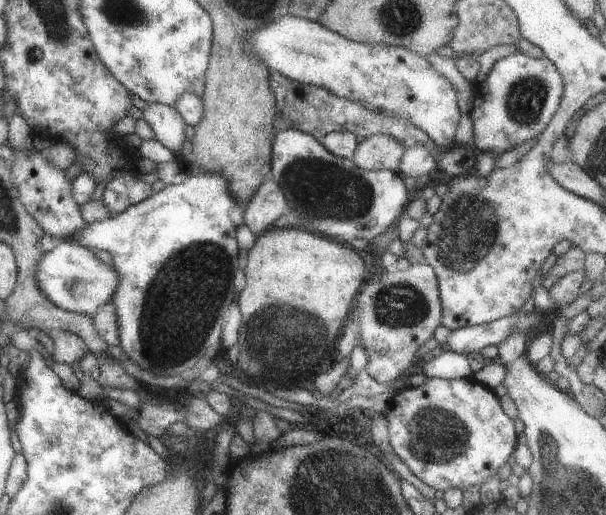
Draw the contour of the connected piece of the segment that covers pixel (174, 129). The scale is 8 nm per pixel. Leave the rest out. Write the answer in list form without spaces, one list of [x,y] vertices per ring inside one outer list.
[[[147,103],[141,110],[141,118],[153,132],[156,142],[171,150],[175,155],[180,152],[184,142],[185,124],[176,109],[160,103]]]

